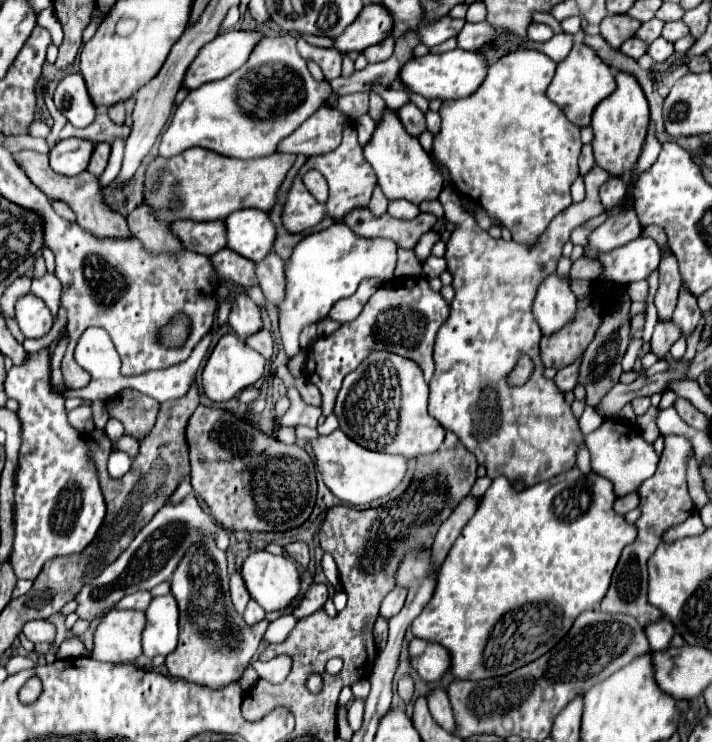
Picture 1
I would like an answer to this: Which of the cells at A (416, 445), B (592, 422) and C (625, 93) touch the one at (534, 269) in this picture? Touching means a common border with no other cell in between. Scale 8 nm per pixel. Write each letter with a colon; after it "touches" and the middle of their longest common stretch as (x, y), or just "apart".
A: touches (429, 413)
B: touches (579, 427)
C: touches (603, 170)

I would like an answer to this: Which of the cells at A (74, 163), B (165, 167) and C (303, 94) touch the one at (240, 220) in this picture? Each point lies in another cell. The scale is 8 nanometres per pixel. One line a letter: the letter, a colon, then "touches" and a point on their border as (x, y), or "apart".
A: apart
B: touches (247, 208)
C: apart

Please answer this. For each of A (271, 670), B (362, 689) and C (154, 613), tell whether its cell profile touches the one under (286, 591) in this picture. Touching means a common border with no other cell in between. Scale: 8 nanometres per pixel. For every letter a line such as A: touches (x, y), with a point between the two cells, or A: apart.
A: apart
B: apart
C: apart

